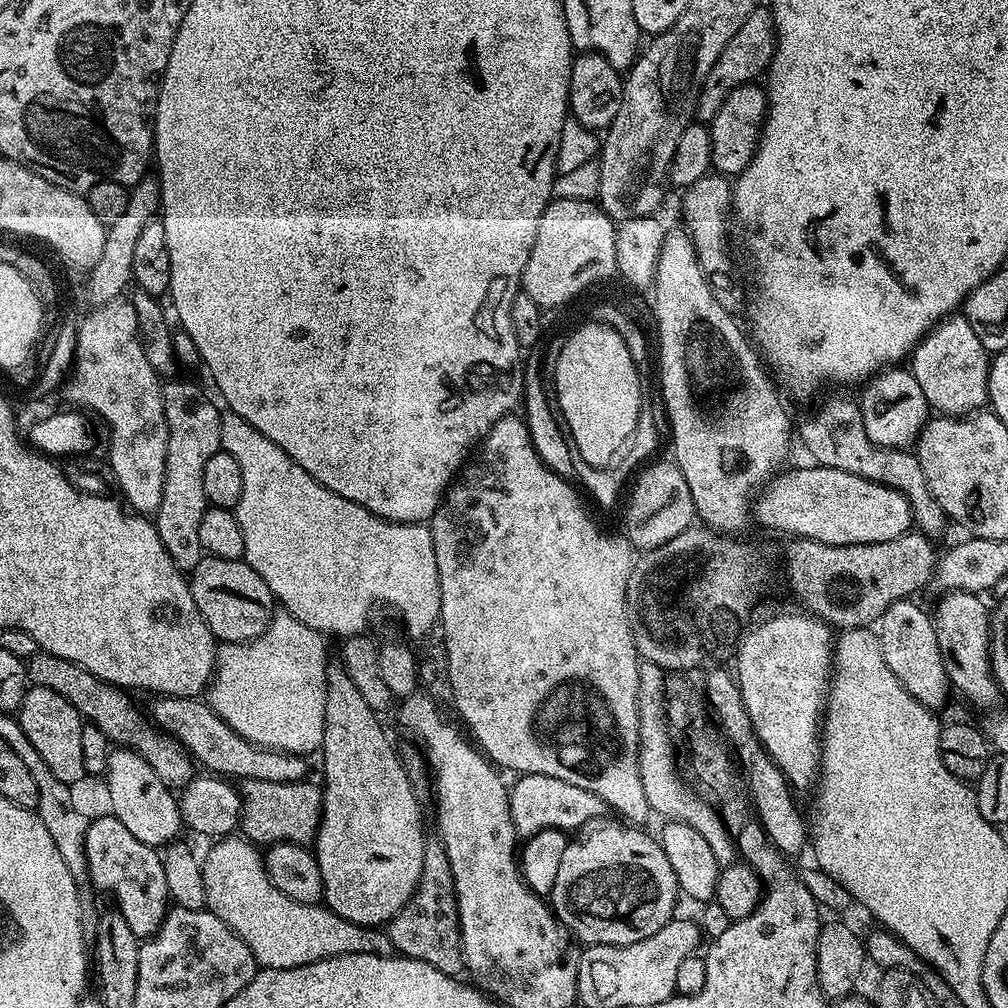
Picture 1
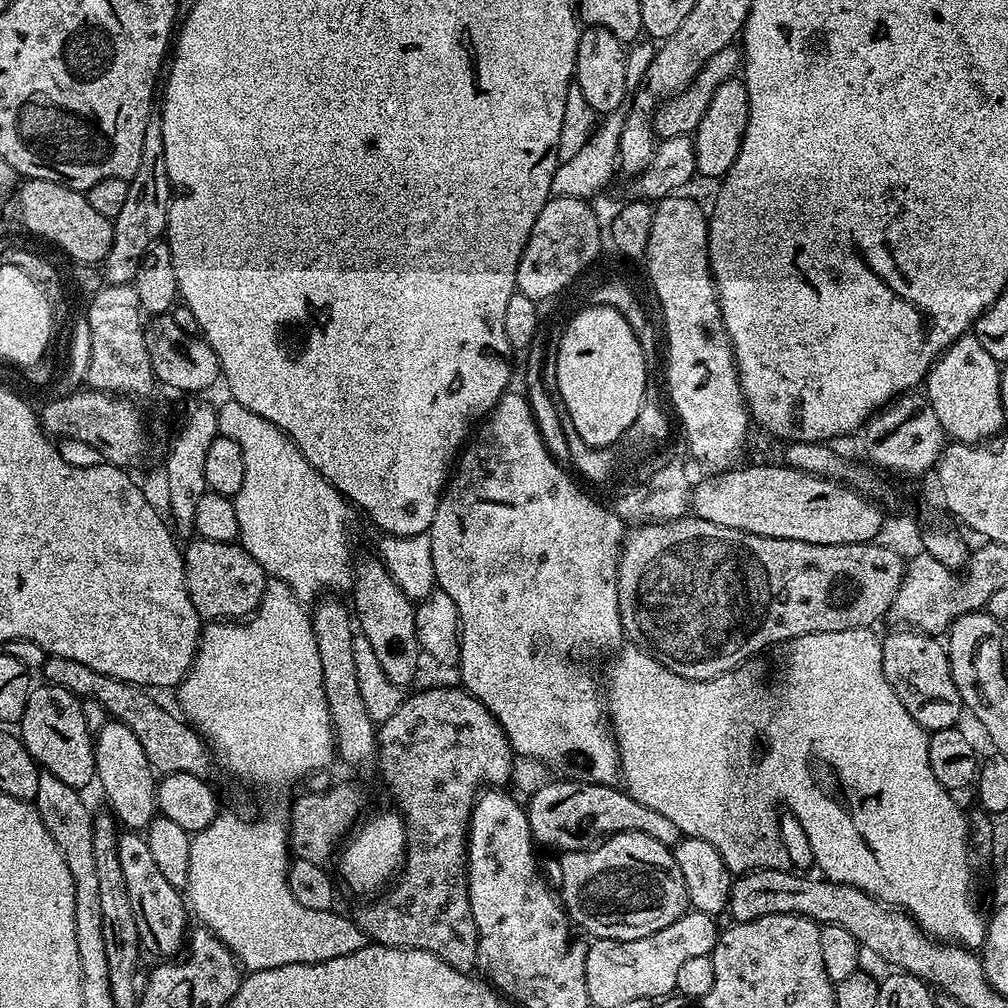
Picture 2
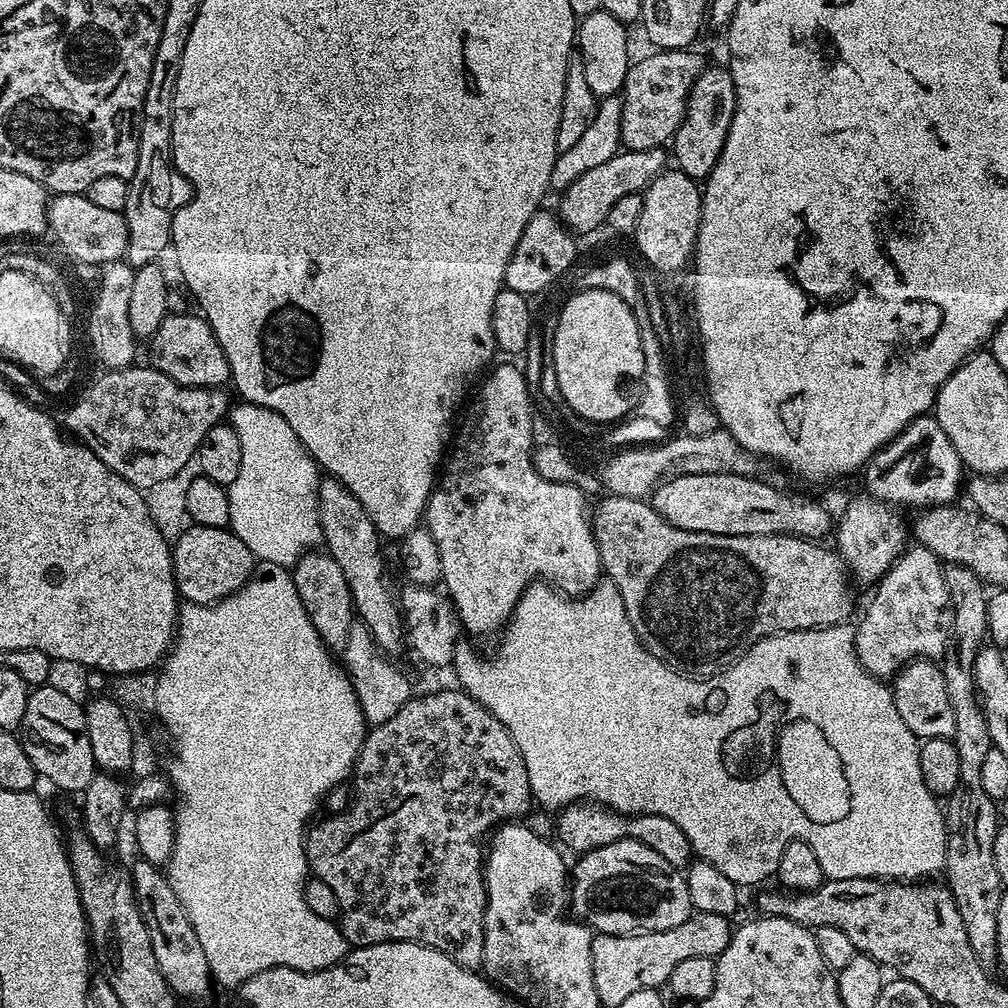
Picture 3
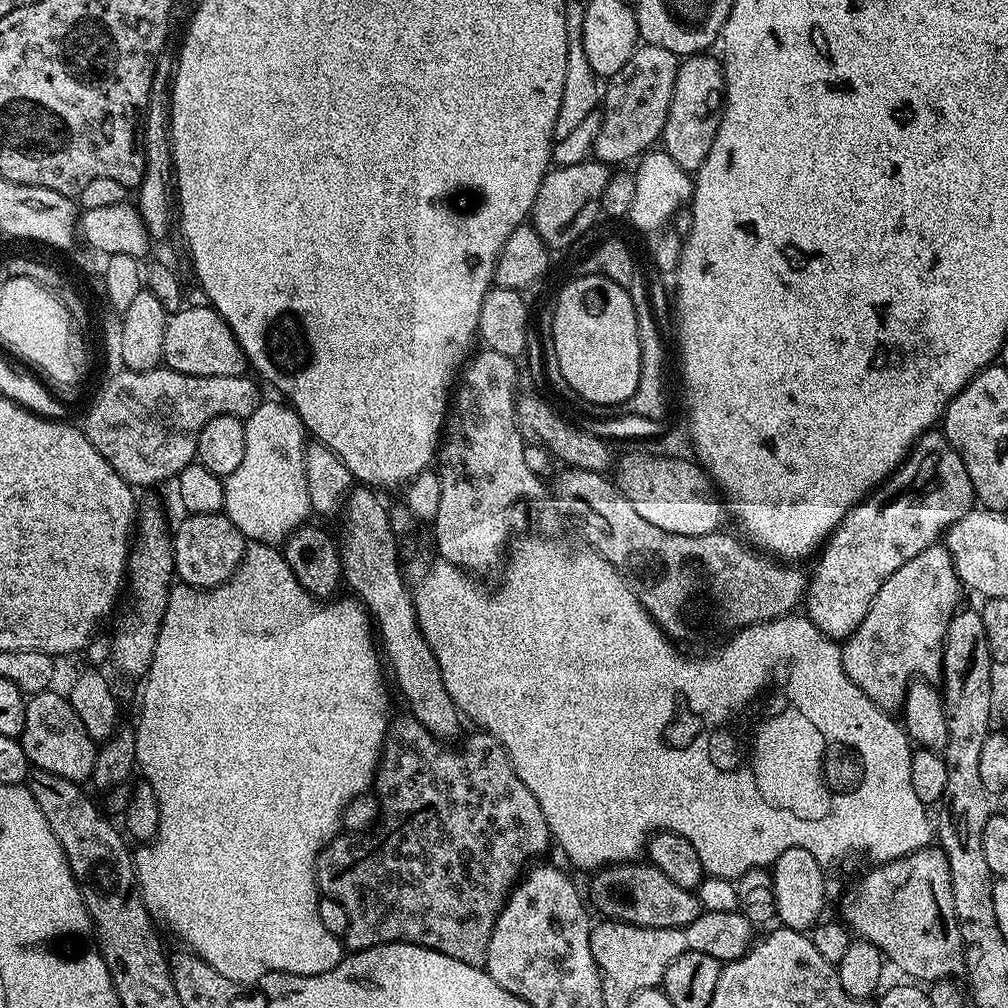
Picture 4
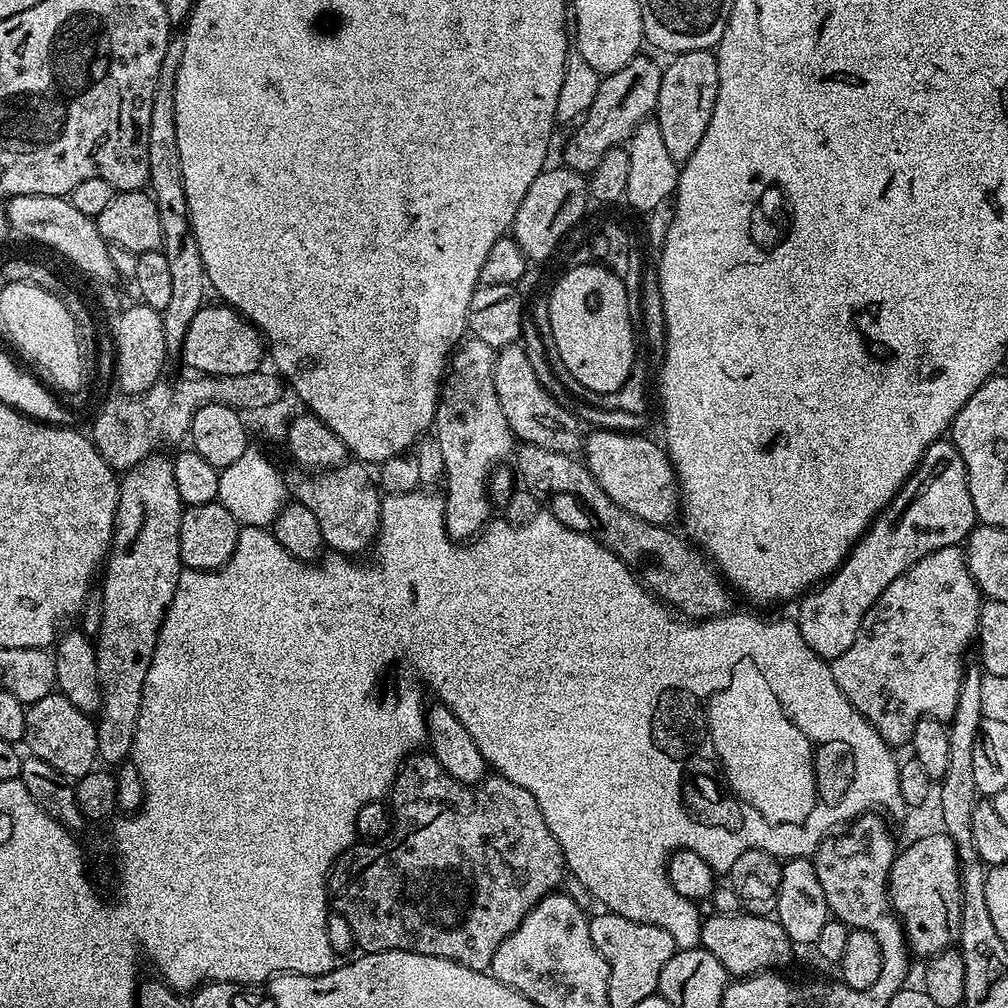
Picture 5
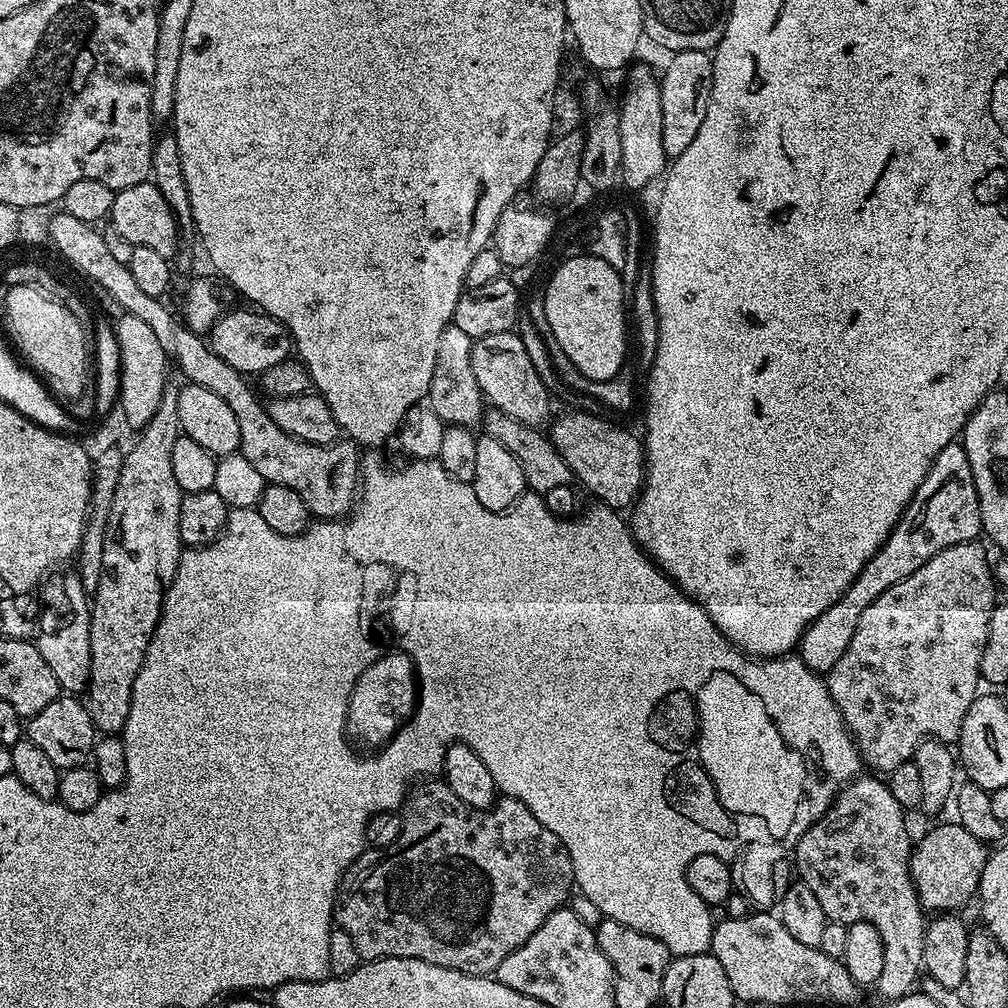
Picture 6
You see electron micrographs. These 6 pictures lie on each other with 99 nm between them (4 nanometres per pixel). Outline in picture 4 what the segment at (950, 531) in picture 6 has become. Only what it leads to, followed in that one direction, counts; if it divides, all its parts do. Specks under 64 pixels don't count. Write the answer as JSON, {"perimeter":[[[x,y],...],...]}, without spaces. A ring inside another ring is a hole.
{"perimeter":[[[943,431],[924,433],[912,445],[908,459],[875,492],[865,496],[845,514],[823,545],[819,553],[820,561],[816,564],[816,574],[811,575],[806,593],[806,615],[811,624],[818,626],[824,636],[837,642],[853,636],[858,626],[862,626],[862,618],[866,618],[870,610],[870,602],[874,602],[878,590],[882,590],[882,582],[886,582],[894,570],[906,566],[910,558],[922,554],[922,550],[937,543],[948,528],[954,526],[954,522],[972,511],[975,500],[976,491],[972,488],[970,474],[966,474],[962,458],[945,438]]]}

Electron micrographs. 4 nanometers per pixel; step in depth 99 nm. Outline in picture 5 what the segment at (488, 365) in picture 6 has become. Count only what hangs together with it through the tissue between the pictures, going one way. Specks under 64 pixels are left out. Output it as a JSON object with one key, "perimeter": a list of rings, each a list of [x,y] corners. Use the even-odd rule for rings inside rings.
{"perimeter":[[[505,347],[496,352],[494,390],[498,390],[498,403],[502,406],[502,414],[506,414],[506,422],[517,441],[542,446],[555,452],[576,454],[581,451],[581,421],[579,419],[576,421],[559,404],[560,400],[555,395],[547,393],[542,388],[542,383],[538,382],[523,347]]]}

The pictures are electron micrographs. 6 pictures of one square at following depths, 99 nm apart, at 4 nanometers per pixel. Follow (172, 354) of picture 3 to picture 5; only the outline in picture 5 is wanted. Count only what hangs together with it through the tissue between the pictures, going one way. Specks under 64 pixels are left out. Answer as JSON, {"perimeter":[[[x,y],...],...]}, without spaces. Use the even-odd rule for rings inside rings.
{"perimeter":[[[205,306],[194,314],[186,330],[182,360],[193,368],[193,373],[205,376],[242,375],[261,369],[266,344],[260,332],[235,308],[219,307]]]}

